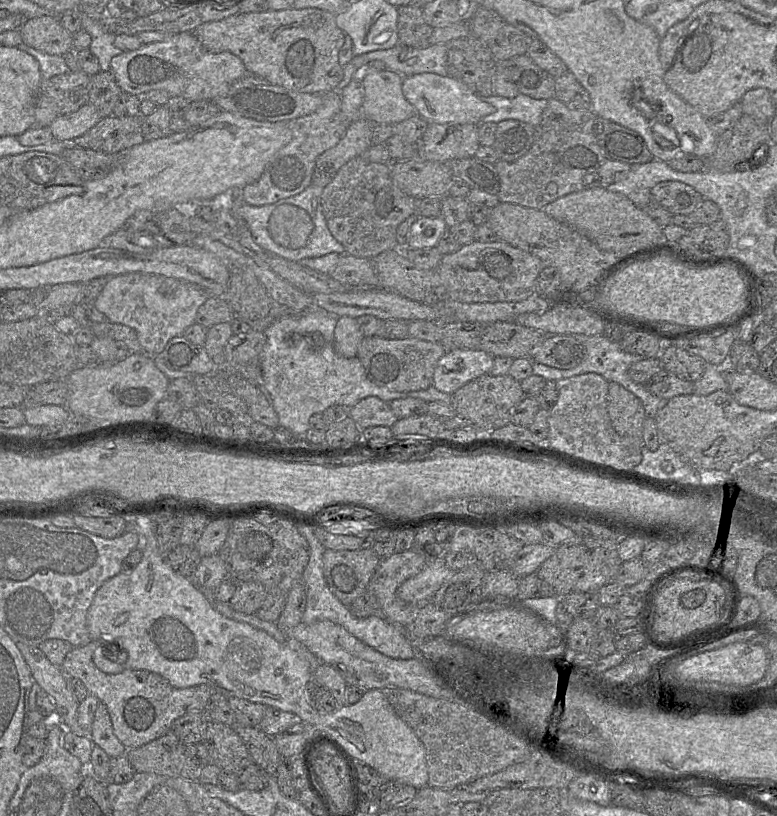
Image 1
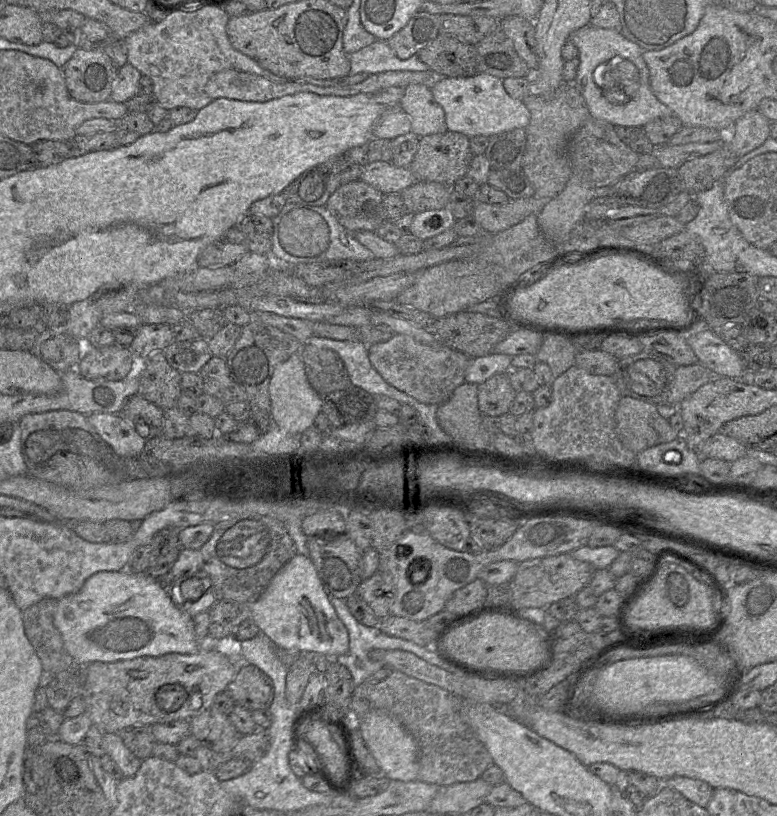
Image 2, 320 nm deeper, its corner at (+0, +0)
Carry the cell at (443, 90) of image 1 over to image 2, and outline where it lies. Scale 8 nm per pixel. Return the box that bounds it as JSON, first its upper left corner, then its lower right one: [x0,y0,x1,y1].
[430,74,530,137]

